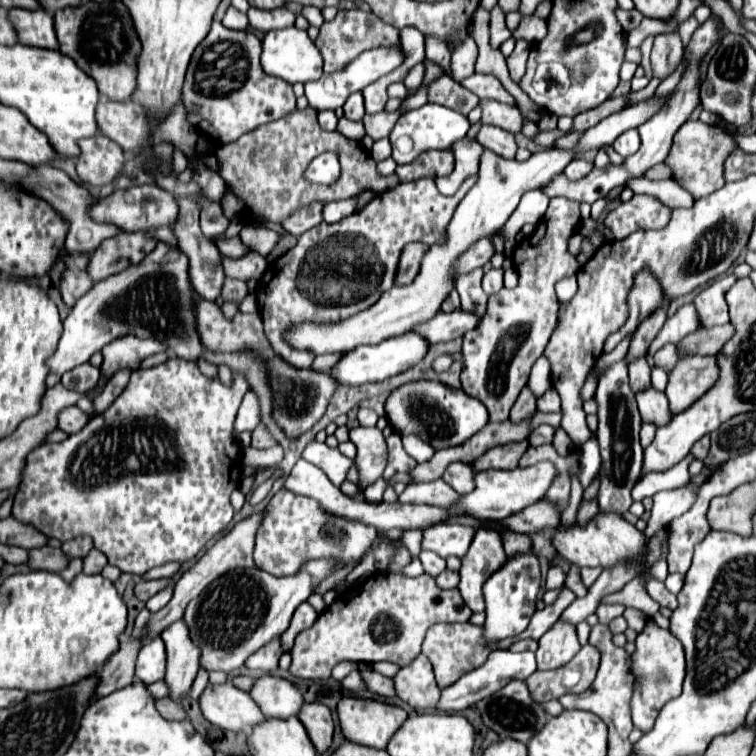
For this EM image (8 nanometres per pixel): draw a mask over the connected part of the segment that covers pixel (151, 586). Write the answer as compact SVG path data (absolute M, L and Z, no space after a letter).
M156 579L156 581L140 581L134 587L134 593L140 601L148 601L152 595L162 591L168 585L168 579Z

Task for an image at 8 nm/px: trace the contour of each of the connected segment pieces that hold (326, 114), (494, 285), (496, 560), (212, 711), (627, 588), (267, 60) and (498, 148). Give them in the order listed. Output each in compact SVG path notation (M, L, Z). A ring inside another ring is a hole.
M324 110L318 112L318 122L323 129L327 131L335 131L338 123L338 118L334 111Z
M490 269L484 279L482 279L482 289L488 293L488 295L494 295L502 289L502 269Z
M482 527L476 531L468 553L462 557L458 589L466 605L476 613L484 611L482 585L484 581L504 565L506 553L502 549L500 535L494 529Z
M232 683L208 685L200 695L200 709L214 727L228 731L248 733L254 725L260 725L260 721L266 719L254 699Z
M640 577L632 579L630 583L626 583L622 591L618 591L618 593L614 593L614 595L602 599L602 603L622 603L624 607L634 607L634 609L644 611L648 617L656 615L656 613L658 613L658 607L660 607L660 605L646 593L644 583L642 583Z
M296 27L274 29L274 31L268 31L262 41L262 67L268 75L280 77L288 83L298 83L298 81L306 83L322 75L322 55L318 53L316 45L312 43L306 31Z
M482 123L480 129L478 129L478 135L476 135L476 141L480 145L484 145L486 149L494 151L496 155L504 157L504 159L514 159L516 155L516 141L514 141L514 135L506 133L506 129L498 129L494 125L486 125Z

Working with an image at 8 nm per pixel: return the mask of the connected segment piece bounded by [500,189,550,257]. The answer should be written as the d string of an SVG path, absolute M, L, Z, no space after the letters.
M534 189L522 195L520 205L516 207L516 211L510 215L510 219L506 221L506 227L502 227L502 235L504 235L504 253L506 257L512 255L514 247L516 247L516 235L520 233L520 229L526 223L538 223L546 209L548 209L548 197L542 193L542 189Z

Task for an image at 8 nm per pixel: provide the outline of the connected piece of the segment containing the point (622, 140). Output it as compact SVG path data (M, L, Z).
M630 129L626 133L622 133L616 141L614 141L614 151L620 153L622 157L630 157L638 151L638 145L640 145L640 135L636 129Z

